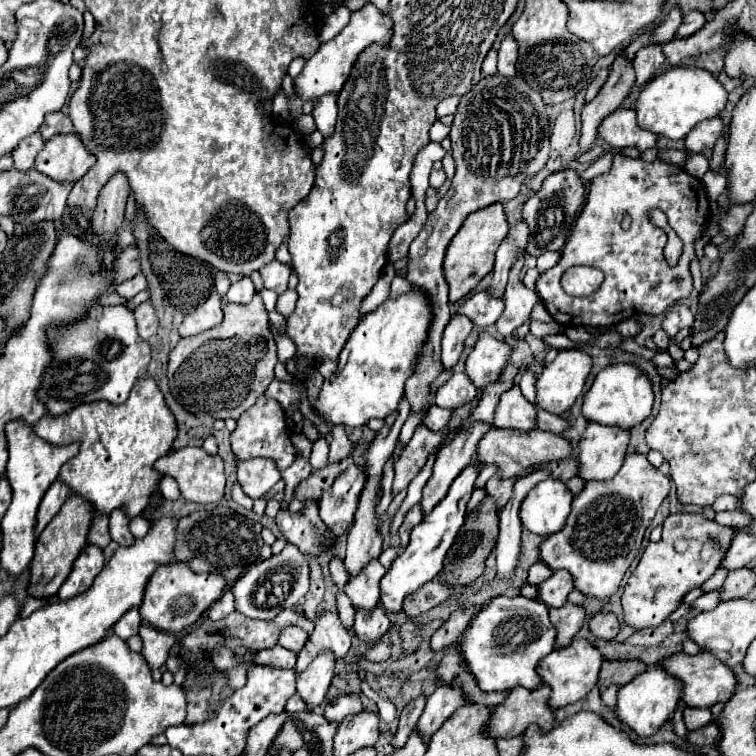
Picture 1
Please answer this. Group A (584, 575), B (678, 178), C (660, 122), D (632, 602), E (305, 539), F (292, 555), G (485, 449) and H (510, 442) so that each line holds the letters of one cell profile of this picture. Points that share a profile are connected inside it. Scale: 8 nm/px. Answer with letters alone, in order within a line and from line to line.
A
B
C
D
E
F
G H

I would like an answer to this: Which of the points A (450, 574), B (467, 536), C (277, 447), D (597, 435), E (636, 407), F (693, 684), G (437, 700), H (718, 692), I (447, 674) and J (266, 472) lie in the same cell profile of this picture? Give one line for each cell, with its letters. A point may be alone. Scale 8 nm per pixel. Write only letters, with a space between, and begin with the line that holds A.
A B
C
D
E
F H
G
I
J

